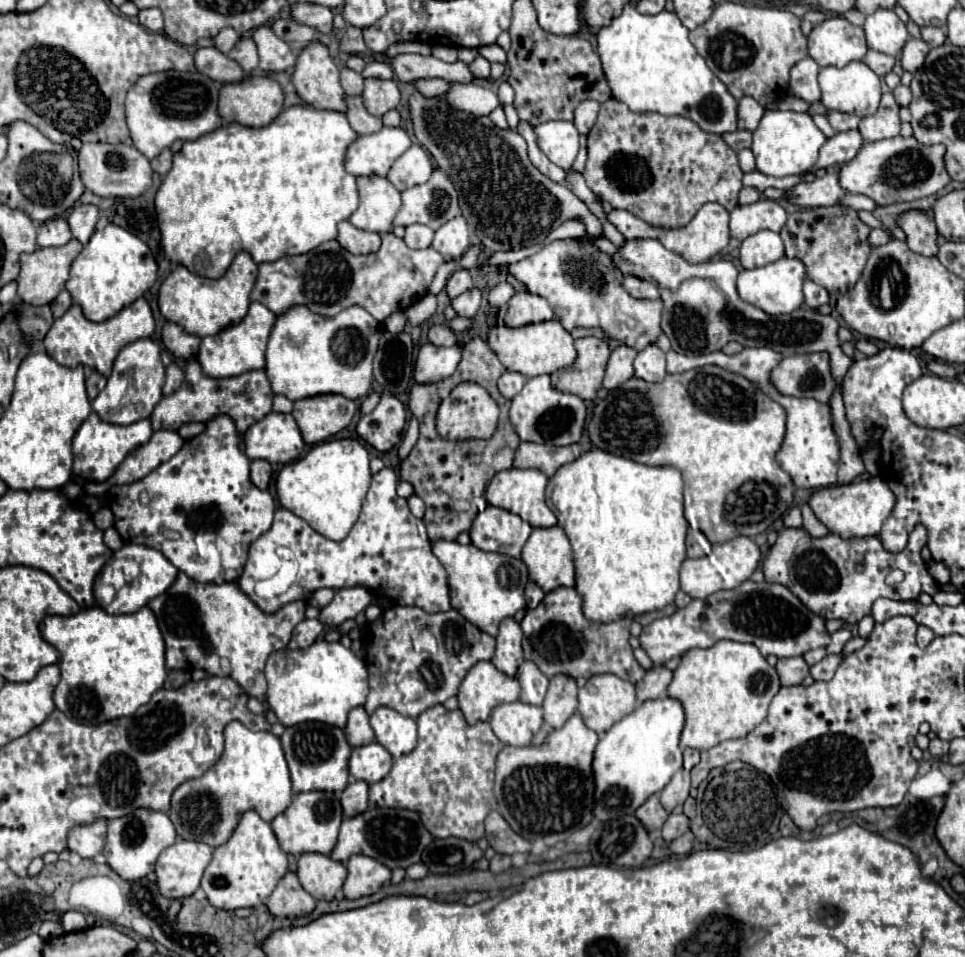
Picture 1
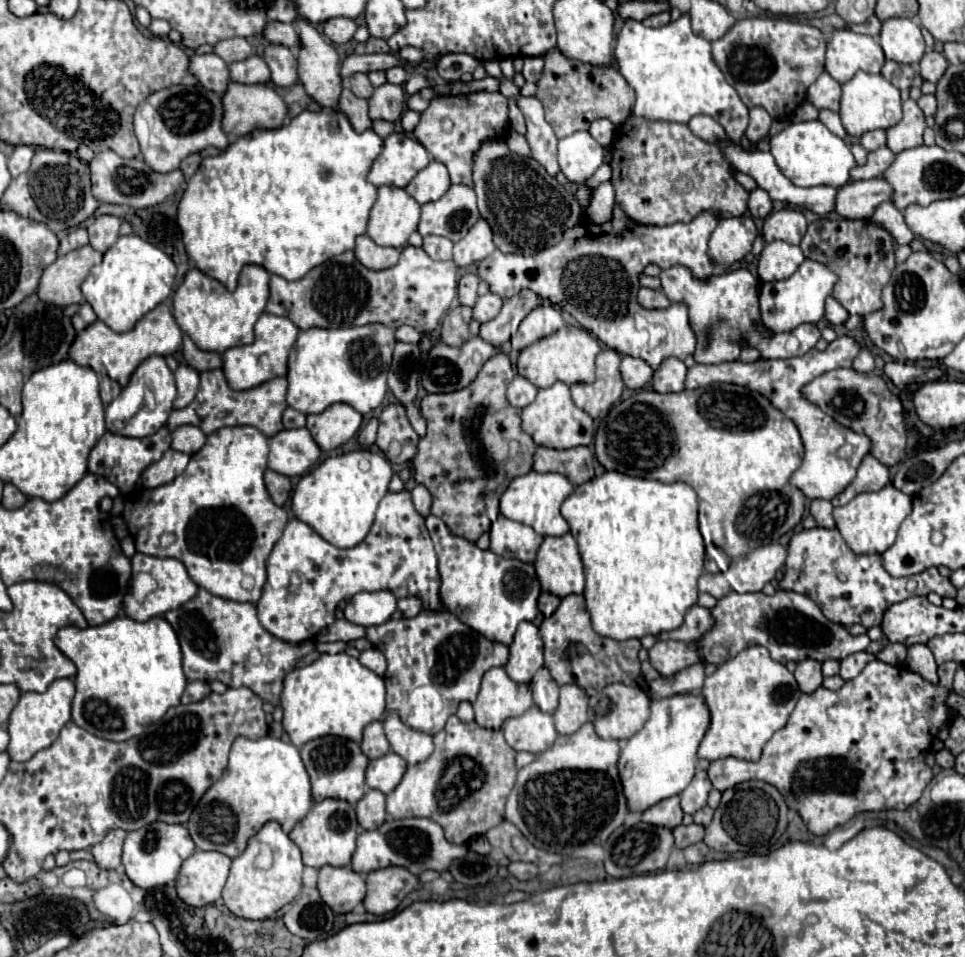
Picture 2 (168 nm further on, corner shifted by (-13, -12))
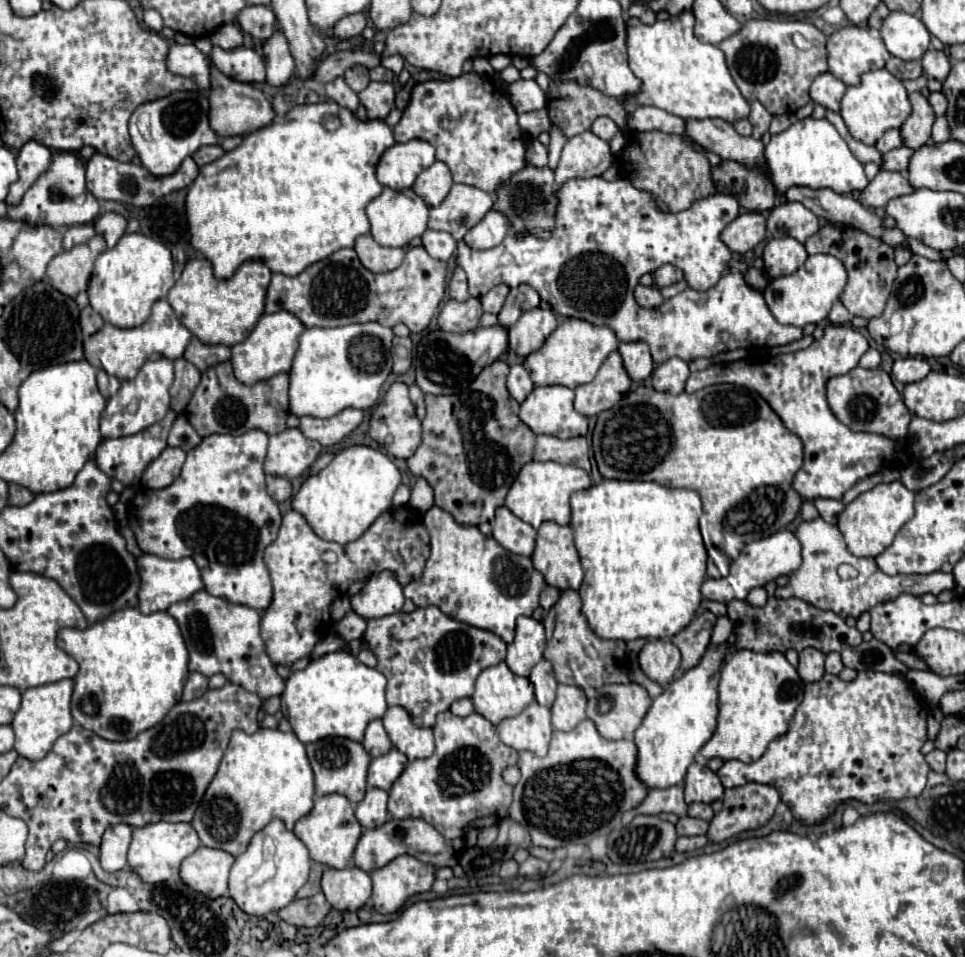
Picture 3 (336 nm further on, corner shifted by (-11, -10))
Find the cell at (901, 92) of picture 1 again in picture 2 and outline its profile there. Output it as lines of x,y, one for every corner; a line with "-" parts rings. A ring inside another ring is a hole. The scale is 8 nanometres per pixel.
926,94
926,96
922,96
920,100
918,100
918,106
924,110
924,114
926,116
934,116
936,114
936,96
934,94

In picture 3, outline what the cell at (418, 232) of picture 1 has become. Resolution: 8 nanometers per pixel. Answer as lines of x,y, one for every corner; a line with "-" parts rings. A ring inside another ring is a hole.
426,230
422,234
422,244
426,252
438,260
448,260
458,246
458,242
448,232
436,232
436,230

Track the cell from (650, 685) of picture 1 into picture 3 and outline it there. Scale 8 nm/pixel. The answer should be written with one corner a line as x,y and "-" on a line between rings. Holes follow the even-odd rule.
704,610
684,630
680,630
676,636
670,638
670,642
676,644
682,652
680,672
686,672
690,668
698,666
698,662
702,660
702,656
710,644
710,634
712,634
714,622
716,622
716,616
712,612

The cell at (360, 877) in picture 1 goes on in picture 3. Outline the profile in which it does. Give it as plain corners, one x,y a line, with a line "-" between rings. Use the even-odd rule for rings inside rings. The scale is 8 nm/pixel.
398,856
398,860
374,870
370,878
374,886
374,910
380,914
392,914
400,910
410,896
432,888
434,866
422,864
412,856

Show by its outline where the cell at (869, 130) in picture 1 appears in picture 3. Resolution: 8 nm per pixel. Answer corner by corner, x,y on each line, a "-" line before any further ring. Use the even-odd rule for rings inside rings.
914,92
908,98
910,98
910,104
912,104
912,114
900,126
900,134
902,134
904,146
908,146
912,150
918,150
930,138
932,122
934,122
936,116
934,116
928,100
920,92

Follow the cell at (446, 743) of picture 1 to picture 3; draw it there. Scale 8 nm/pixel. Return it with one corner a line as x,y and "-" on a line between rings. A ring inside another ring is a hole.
442,712
434,724
434,738
434,754
410,762
390,788
390,816
422,818
446,838
462,838
472,826
500,822
512,802
512,786
502,780
502,770
516,764
518,754
502,744
496,728
476,712
466,718

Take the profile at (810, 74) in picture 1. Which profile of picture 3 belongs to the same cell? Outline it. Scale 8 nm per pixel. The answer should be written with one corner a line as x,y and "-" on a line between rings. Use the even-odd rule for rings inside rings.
824,72
816,76
816,80
810,86
810,98
814,104
820,104
832,112
840,110
840,100
846,86
842,80
834,78
830,72

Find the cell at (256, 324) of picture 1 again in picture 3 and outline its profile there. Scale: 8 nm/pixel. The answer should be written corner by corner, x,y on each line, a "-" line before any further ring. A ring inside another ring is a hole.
280,310
274,314
262,314
254,330
248,334
248,338
232,346
230,362
234,368
236,380
242,384
256,384
280,372
288,372
292,366
294,352
298,350
298,338
302,332
304,332
304,324
296,316
290,316
290,312

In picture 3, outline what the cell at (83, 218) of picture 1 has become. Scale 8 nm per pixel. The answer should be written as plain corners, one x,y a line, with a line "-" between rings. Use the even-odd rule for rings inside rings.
106,212
94,220
94,228
96,228
96,234
104,236
108,248
112,248
126,230
126,218
116,212

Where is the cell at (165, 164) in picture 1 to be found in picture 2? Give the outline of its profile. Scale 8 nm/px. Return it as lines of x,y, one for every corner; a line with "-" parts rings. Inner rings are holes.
190,154
186,160
182,160
182,164
180,164
180,168
182,168
182,172
184,172
184,176
186,176
186,180
198,170
198,166
200,166
200,162
202,162
202,156
200,154

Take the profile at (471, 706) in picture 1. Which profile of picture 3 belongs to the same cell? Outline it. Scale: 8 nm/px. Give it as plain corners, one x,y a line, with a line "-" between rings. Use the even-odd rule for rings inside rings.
506,662
482,670
472,694
474,710
492,724
518,716
518,712
522,712
532,700
534,688
530,680
514,676

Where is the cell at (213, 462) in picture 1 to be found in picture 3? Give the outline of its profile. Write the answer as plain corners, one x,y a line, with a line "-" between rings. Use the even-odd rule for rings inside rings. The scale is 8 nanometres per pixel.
250,430
240,436
210,434
188,452
180,476
170,486
160,490
138,490
128,508
128,526
132,528
142,552
162,558
190,556
198,564
204,588
212,596
226,598
234,604
246,604
256,610
266,610
272,600
272,584
262,554
266,546
276,538
282,520
278,504
266,492
266,446
268,434
262,430

